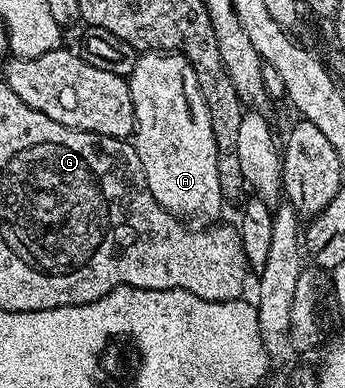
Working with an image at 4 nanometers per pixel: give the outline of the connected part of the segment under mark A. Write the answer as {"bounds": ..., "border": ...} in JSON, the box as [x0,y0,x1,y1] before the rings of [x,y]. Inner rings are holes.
{"bounds":[127,51,223,225],"border":[[[150,51],[138,58],[135,69],[127,78],[131,101],[135,105],[135,146],[151,197],[155,197],[163,209],[182,221],[192,221],[197,225],[212,224],[223,206],[219,157],[211,113],[195,70],[183,55]]]}

